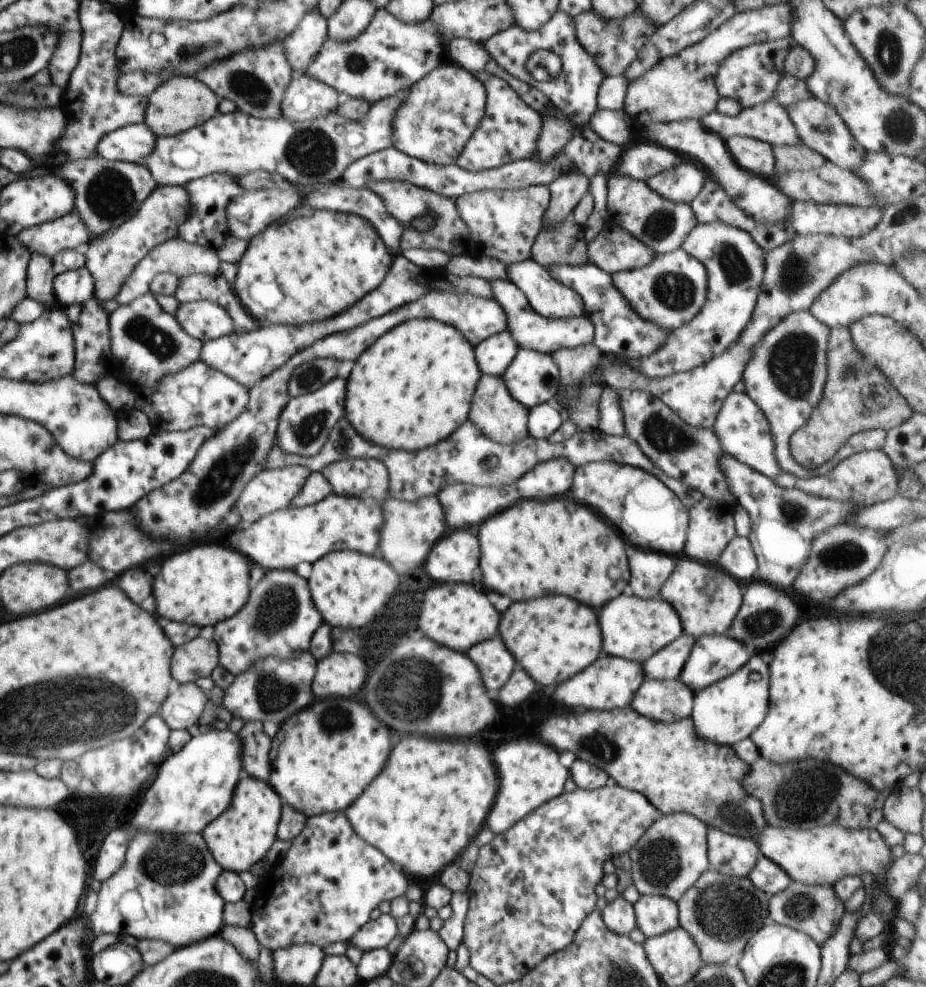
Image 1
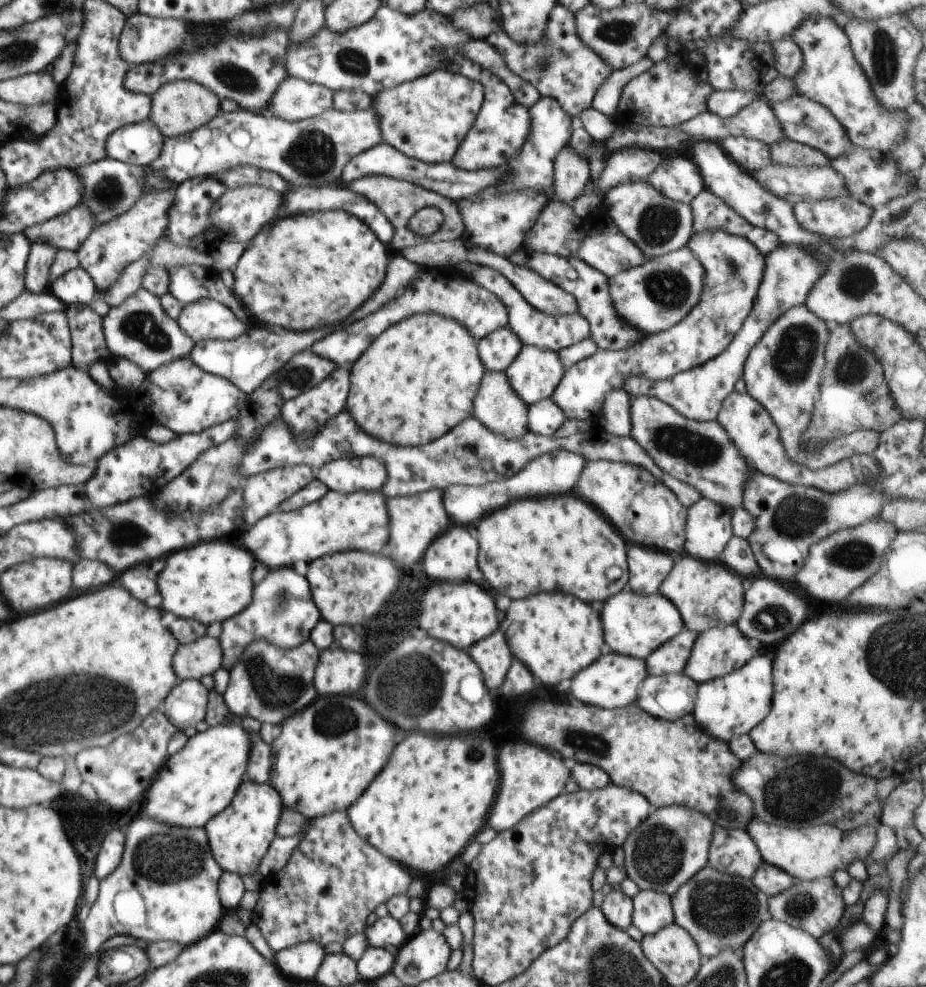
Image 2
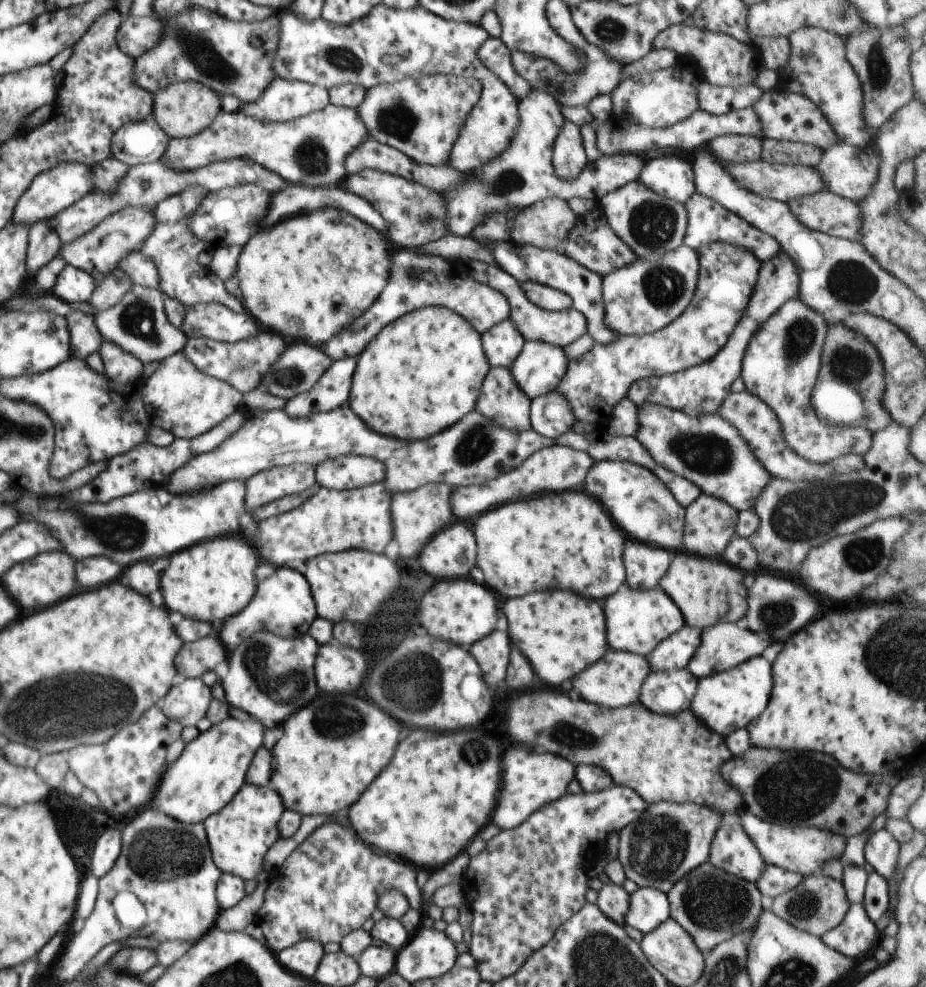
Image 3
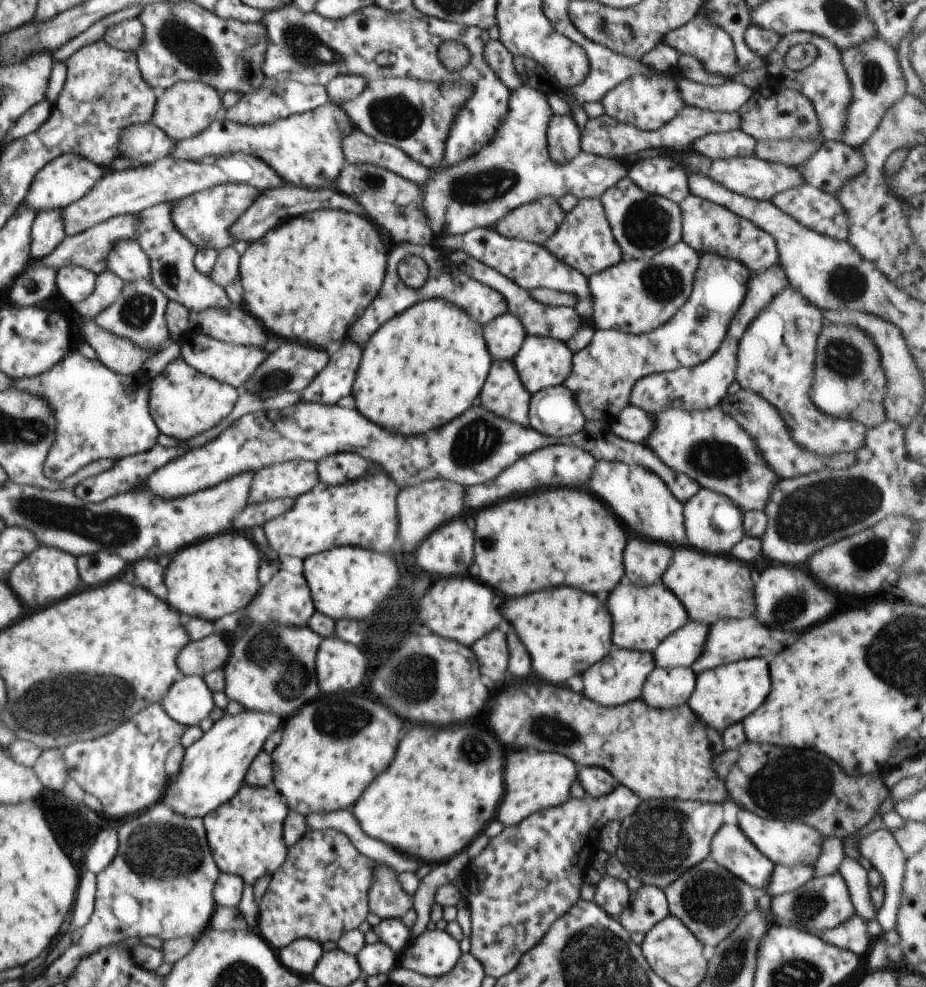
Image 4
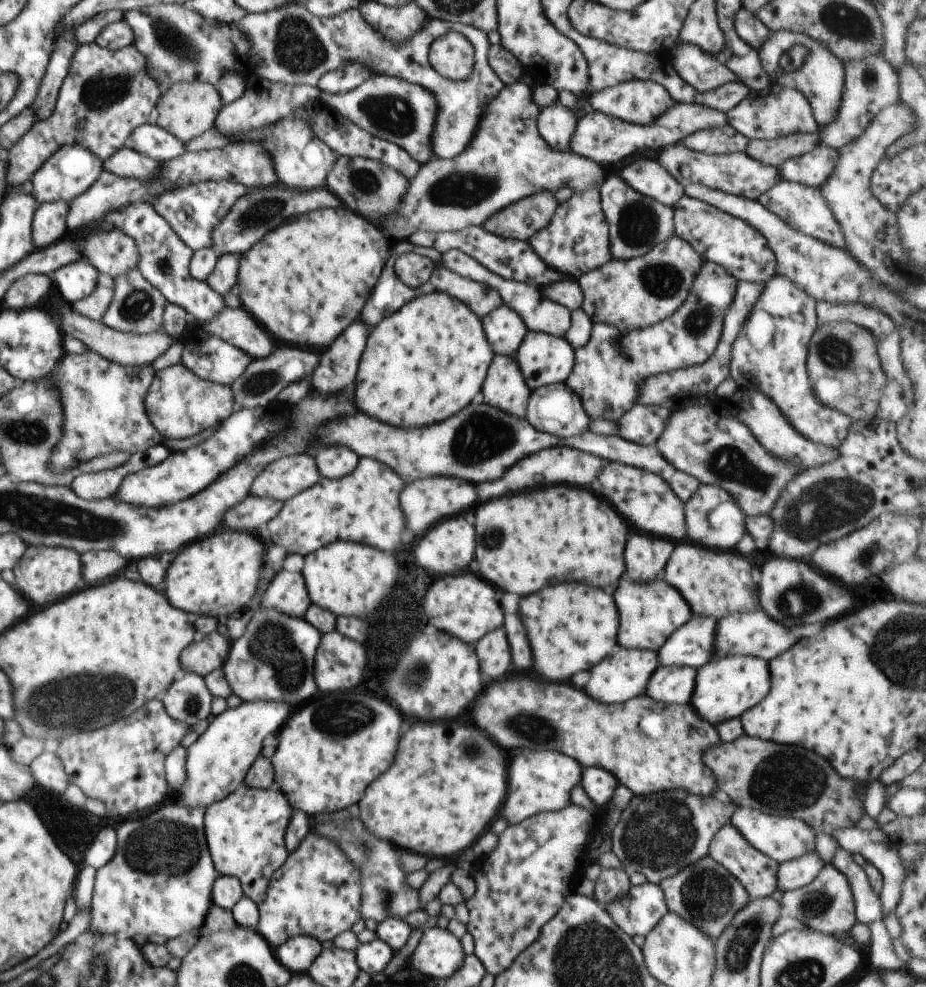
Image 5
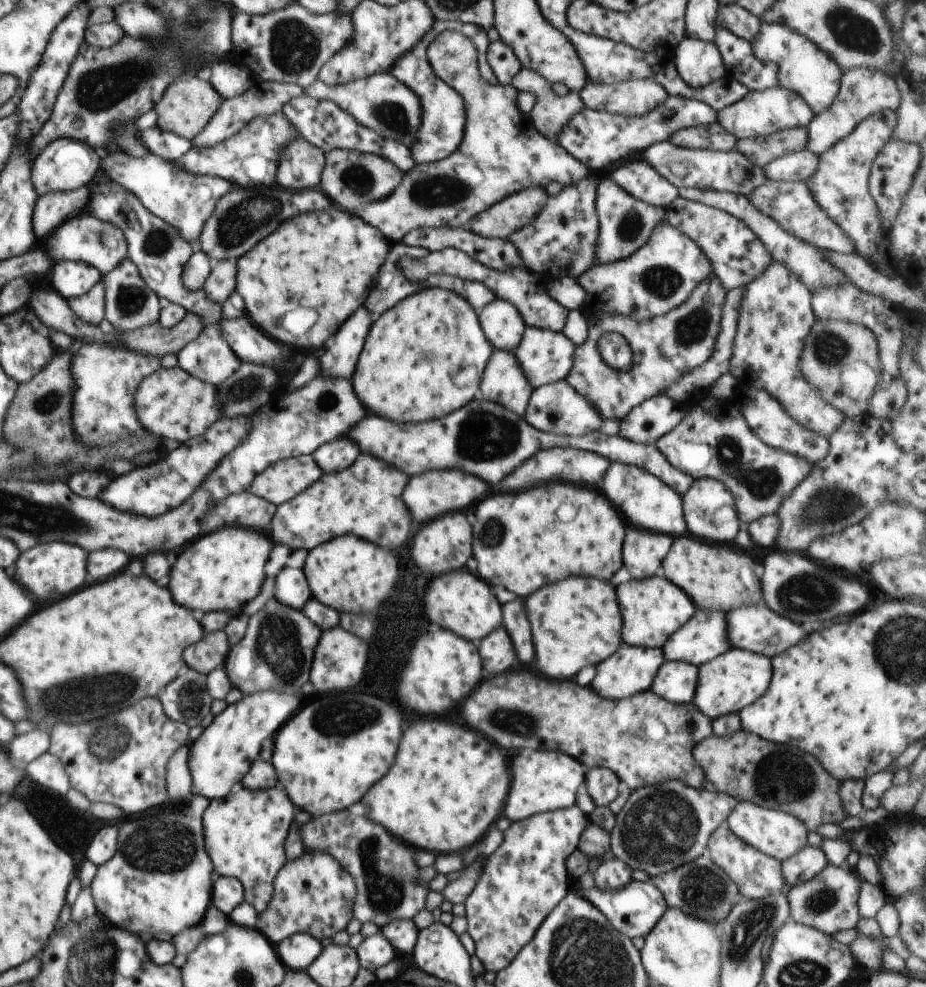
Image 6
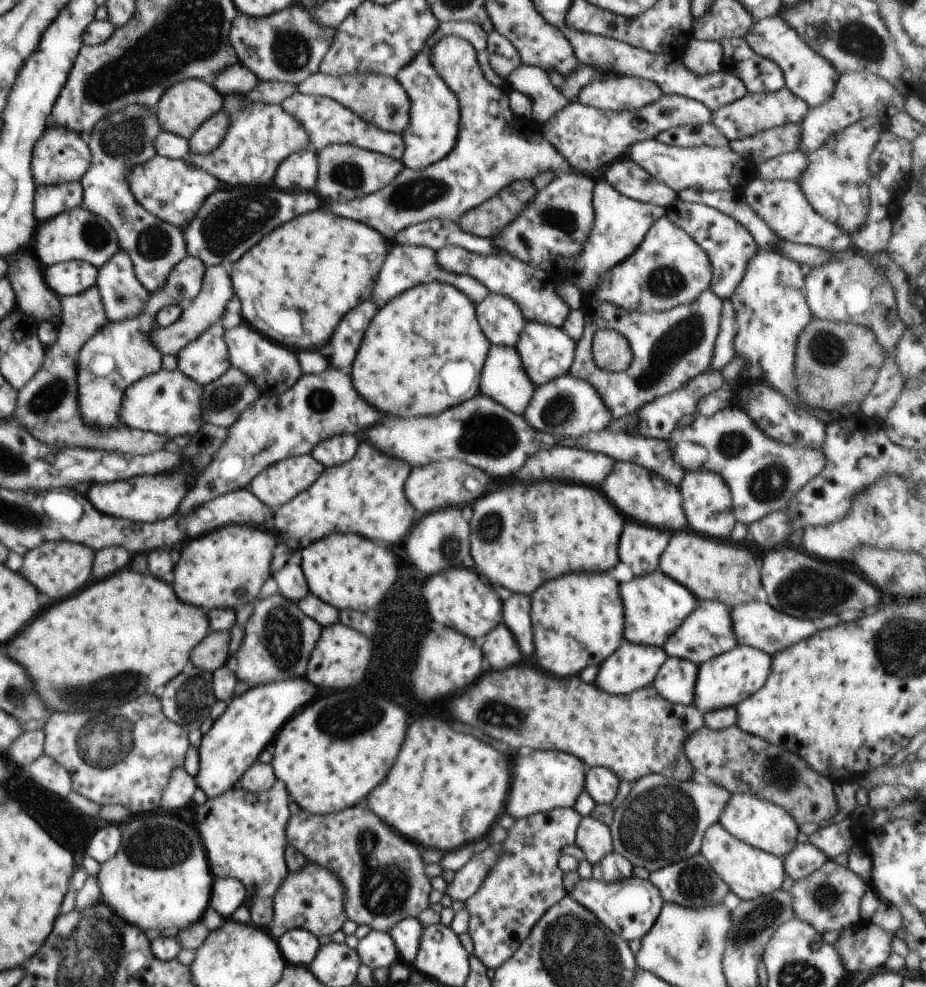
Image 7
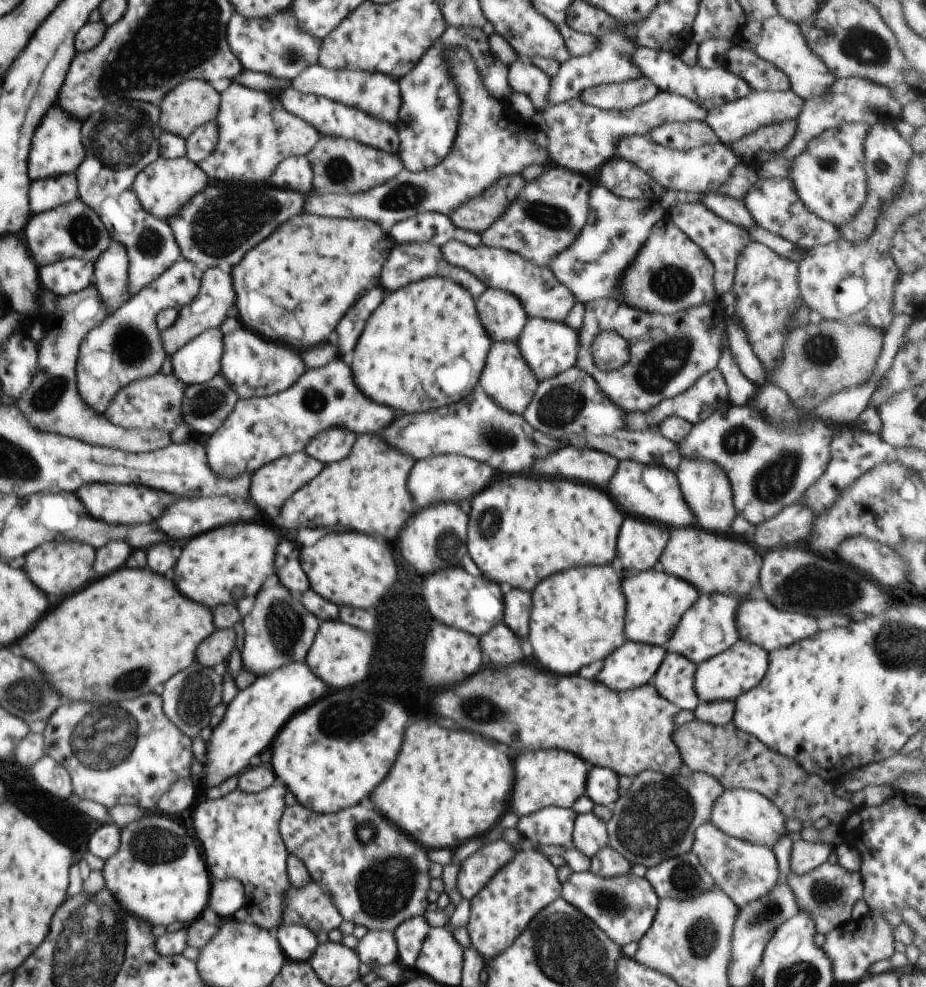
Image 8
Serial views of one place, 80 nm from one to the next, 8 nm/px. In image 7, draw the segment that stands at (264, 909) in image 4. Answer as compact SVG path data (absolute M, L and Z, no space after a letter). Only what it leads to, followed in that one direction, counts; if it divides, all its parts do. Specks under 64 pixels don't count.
M305 860L300 870L288 871L273 898L273 915L266 930L278 940L292 929L306 929L314 936L330 936L340 931L347 914L345 911L345 891L341 878L328 867Z

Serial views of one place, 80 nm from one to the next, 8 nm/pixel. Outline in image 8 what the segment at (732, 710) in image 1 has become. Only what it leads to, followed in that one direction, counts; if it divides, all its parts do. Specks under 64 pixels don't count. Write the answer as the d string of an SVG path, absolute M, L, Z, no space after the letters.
M738 639L736 644L724 652L697 665L695 691L703 703L714 701L735 701L741 694L760 684L769 665L769 652L758 645Z

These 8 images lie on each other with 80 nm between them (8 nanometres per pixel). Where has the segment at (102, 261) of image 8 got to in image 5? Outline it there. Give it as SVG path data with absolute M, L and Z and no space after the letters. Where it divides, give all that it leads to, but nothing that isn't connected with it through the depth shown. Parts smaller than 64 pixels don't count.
M134 269L115 278L115 291L110 306L106 309L101 322L123 333L145 335L163 330L163 312L167 305L166 297L148 280Z

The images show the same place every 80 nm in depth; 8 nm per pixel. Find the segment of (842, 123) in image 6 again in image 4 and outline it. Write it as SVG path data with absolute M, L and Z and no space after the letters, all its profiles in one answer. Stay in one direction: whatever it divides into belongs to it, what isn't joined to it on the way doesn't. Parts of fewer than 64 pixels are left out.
M880 36L869 38L859 45L844 49L841 55L853 94L845 131L840 141L860 148L880 126L888 110L907 94L907 82L901 71L897 48L889 45L885 38Z

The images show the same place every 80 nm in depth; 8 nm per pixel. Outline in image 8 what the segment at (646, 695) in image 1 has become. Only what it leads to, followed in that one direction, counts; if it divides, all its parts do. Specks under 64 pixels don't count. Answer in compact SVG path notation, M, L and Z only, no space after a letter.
M668 652L652 683L666 700L681 709L695 711L700 702L695 691L696 669L697 665L689 658Z

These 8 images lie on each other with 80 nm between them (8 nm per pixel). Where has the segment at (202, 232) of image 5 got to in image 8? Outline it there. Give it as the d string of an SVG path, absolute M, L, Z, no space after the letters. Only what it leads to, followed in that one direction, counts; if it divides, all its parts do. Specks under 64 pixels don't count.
M159 156L136 175L133 189L144 210L160 220L168 221L176 216L177 211L188 204L195 194L212 183L209 176L188 157L170 160Z

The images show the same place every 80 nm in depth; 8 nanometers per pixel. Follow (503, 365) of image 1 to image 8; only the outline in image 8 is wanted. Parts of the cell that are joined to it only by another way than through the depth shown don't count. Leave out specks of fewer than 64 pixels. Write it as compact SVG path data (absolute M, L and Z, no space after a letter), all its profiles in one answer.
M487 288L477 299L480 321L492 341L517 342L528 321L520 298L504 290Z

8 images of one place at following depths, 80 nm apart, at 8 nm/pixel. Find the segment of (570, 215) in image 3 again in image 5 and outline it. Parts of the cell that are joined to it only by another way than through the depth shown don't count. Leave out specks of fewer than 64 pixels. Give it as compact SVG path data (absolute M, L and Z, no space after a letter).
M536 193L493 214L483 225L502 238L528 241L550 224L558 205L554 193Z

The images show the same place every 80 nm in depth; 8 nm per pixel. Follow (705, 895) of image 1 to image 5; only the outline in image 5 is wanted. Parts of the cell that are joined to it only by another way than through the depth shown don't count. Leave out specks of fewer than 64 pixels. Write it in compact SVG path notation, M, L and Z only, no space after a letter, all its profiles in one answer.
M709 854L683 868L673 877L664 879L659 885L664 891L668 910L703 931L714 942L732 922L736 913L750 902L748 891L743 884Z

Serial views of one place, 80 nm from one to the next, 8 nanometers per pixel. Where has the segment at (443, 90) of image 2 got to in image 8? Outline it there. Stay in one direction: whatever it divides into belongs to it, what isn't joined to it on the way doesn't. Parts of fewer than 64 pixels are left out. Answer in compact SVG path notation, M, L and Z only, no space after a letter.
M320 64L305 68L292 82L291 87L307 95L316 95L357 108L381 121L396 125L399 108L402 106L399 82L391 76L379 72L330 70Z

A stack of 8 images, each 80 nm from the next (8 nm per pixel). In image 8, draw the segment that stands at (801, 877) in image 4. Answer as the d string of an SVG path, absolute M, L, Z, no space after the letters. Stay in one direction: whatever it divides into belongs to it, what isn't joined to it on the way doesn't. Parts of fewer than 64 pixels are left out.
M804 839L793 842L791 848L791 872L803 875L814 870L817 866L824 864L834 845L826 843L806 842Z

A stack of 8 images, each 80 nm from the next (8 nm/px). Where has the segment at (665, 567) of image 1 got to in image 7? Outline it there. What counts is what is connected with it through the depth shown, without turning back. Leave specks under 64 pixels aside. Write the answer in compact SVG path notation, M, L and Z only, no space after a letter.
M626 520L618 550L620 560L632 569L636 577L653 573L671 535L672 532L666 532L666 529Z

